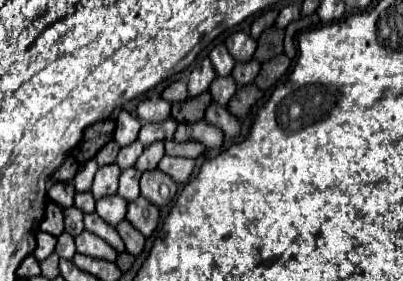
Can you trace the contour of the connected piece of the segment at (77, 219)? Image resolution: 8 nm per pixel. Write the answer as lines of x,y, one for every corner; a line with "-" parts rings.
69,207
63,211
65,215
65,231
71,237
77,237
83,231
83,213
77,207

